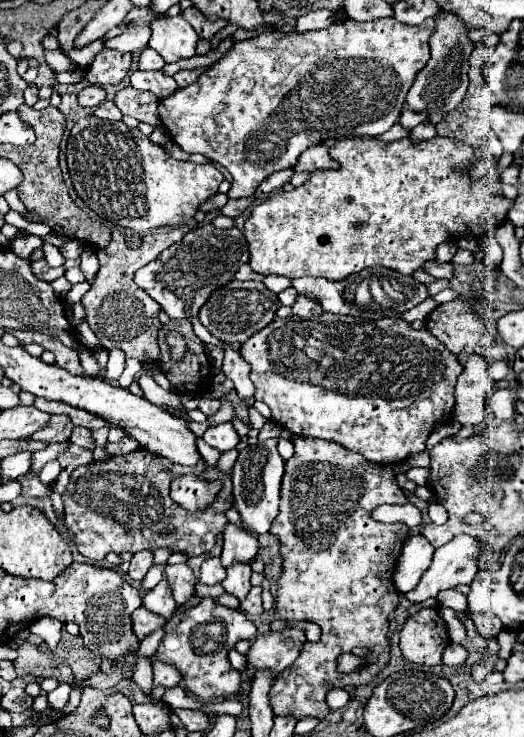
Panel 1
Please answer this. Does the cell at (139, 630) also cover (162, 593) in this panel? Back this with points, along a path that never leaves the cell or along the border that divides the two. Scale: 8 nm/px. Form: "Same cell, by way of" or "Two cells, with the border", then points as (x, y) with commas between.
Two cells, with the border (143, 605), (148, 610), (150, 610), (151, 613), (159, 614), (160, 616), (167, 618), (168, 620)

